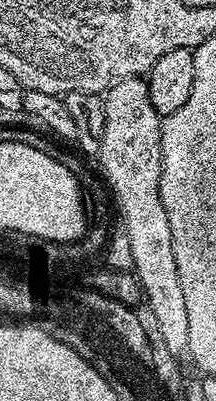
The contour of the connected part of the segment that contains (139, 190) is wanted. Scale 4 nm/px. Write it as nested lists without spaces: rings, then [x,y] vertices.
[[[127,76],[113,84],[102,96],[104,102],[104,125],[100,139],[100,168],[104,171],[103,183],[114,201],[114,208],[120,211],[120,220],[124,223],[124,232],[128,235],[128,252],[132,255],[131,271],[140,283],[143,303],[154,310],[159,332],[170,350],[177,358],[188,351],[190,324],[186,319],[186,298],[182,298],[182,282],[178,278],[178,262],[174,262],[174,246],[170,234],[170,222],[166,210],[160,201],[160,175],[162,174],[162,150],[160,149],[160,125],[162,118],[150,102],[150,90],[147,79],[139,76]]]

